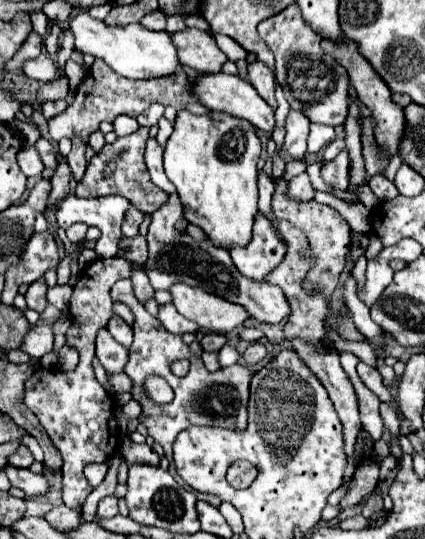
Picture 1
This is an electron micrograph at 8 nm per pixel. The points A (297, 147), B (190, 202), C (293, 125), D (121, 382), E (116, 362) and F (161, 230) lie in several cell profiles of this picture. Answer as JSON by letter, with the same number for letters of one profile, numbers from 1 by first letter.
{"A":1,"B":2,"C":1,"D":3,"E":4,"F":5}

